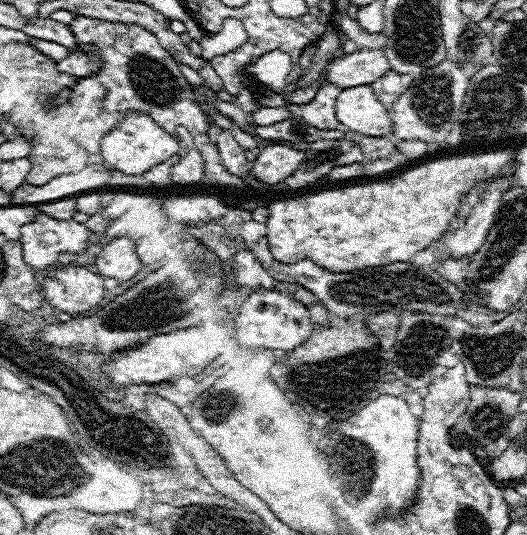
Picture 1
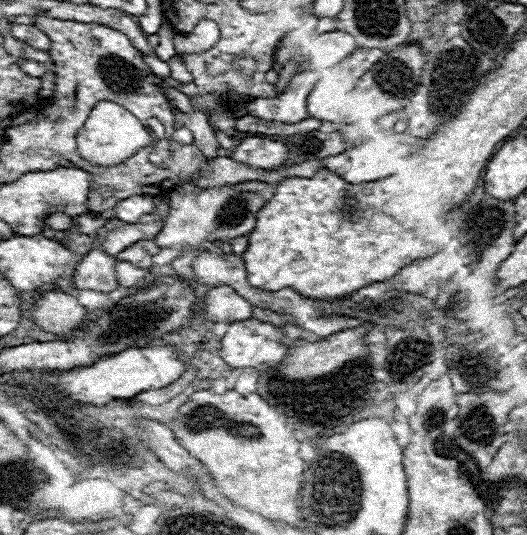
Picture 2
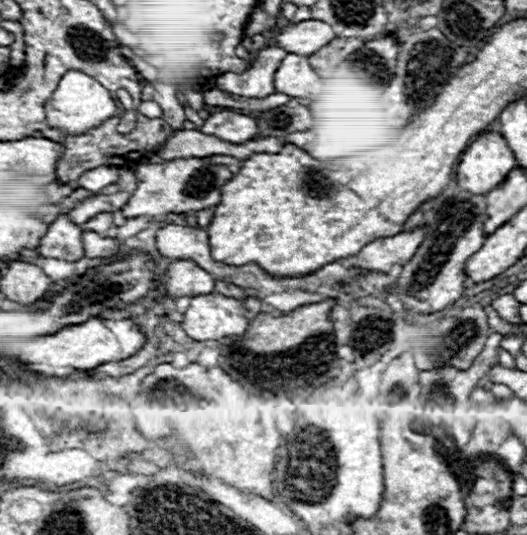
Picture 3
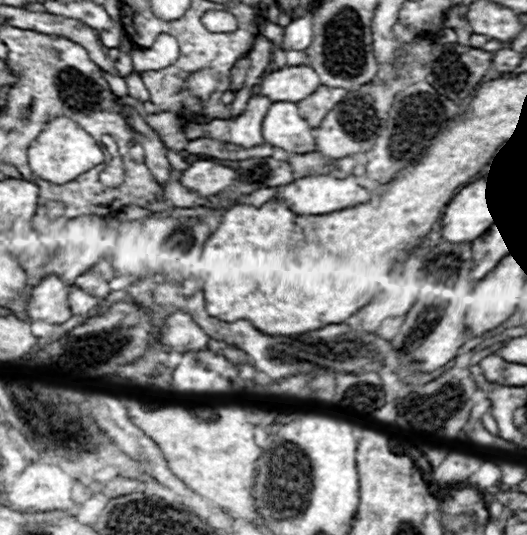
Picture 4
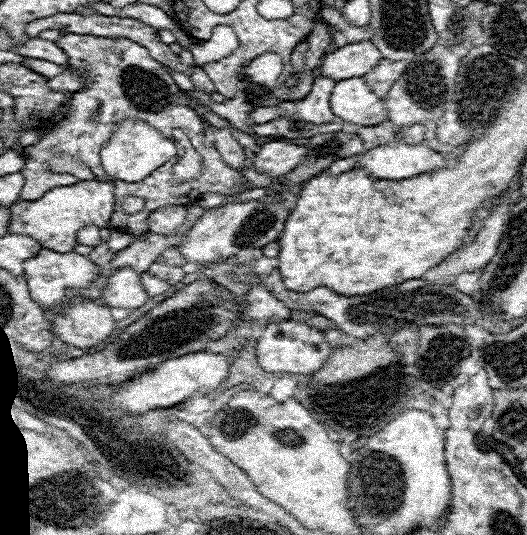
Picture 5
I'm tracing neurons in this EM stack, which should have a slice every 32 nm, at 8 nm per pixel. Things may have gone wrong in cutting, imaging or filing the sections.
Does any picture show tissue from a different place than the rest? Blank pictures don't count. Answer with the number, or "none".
none

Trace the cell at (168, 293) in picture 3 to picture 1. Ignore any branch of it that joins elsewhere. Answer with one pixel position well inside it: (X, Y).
(248, 271)

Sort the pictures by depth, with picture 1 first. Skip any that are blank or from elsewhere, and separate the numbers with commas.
1, 5, 4, 2, 3

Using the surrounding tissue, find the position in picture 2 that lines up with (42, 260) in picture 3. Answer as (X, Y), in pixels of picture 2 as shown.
(77, 291)

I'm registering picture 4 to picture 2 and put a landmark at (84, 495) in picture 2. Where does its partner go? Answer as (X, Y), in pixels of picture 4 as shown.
(34, 481)

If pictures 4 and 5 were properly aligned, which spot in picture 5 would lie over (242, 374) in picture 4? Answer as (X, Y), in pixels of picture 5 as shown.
(326, 337)

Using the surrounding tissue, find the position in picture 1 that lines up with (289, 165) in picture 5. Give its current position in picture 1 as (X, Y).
(289, 171)

